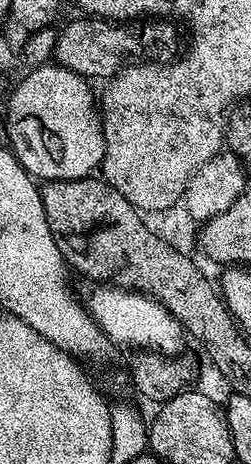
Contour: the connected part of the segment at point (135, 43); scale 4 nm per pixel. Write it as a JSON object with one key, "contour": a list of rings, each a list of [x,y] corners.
{"contour":[[[80,18],[69,23],[58,36],[55,42],[56,65],[69,68],[70,71],[77,72],[83,78],[96,80],[103,78],[109,80],[115,76],[133,54],[141,48],[141,41],[149,44],[157,40],[161,45],[169,45],[175,38],[176,27],[169,22],[159,22],[157,26],[147,27],[143,33],[139,34],[132,27],[125,24],[109,22],[107,19]]]}

